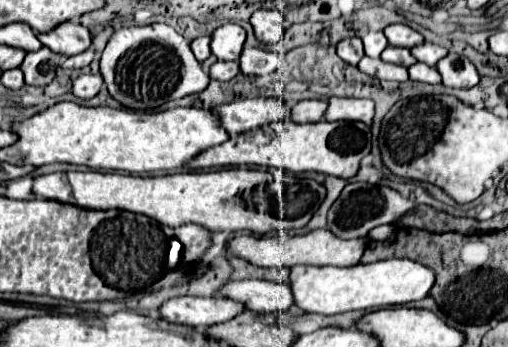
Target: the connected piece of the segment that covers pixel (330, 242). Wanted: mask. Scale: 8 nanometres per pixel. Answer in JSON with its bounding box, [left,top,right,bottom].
[226,229,366,267]

